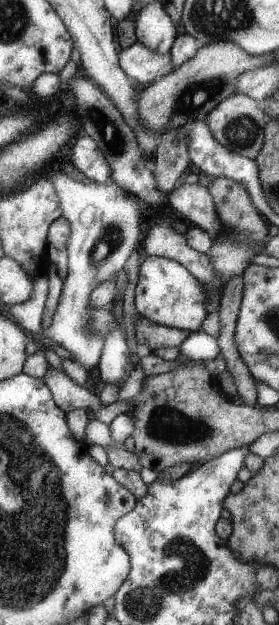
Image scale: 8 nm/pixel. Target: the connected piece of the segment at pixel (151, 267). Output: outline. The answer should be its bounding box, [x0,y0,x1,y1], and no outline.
[134,256,210,332]

